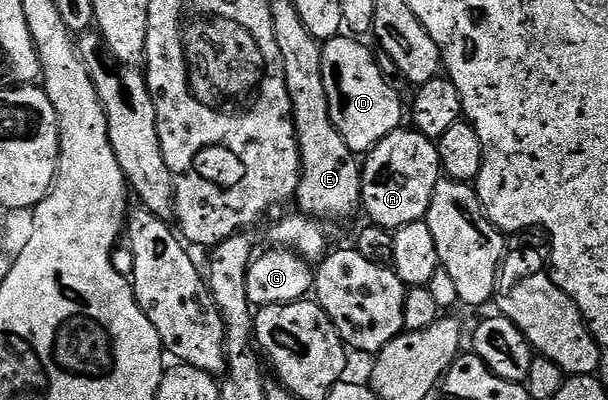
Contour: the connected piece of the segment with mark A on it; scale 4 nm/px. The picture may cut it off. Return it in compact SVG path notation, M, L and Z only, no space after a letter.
M405 126L396 128L364 157L361 166L361 207L364 215L369 215L368 219L380 228L390 230L424 220L431 206L431 198L435 194L435 186L442 178L441 159L437 153L436 143L427 139L422 132L410 130Z

